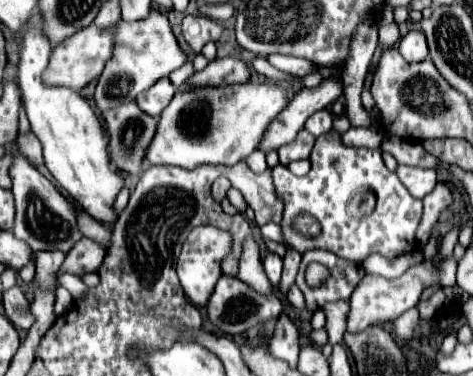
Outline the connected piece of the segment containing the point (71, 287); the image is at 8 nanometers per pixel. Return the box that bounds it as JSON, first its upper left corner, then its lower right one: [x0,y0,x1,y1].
[59,273,89,301]

